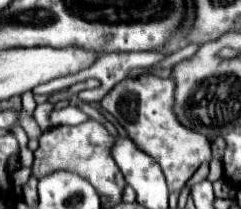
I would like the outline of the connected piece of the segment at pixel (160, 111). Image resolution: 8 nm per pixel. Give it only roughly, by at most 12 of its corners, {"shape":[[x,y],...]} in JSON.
{"shape":[[123,79],[101,99],[171,191],[211,161],[175,119],[173,79]]}

